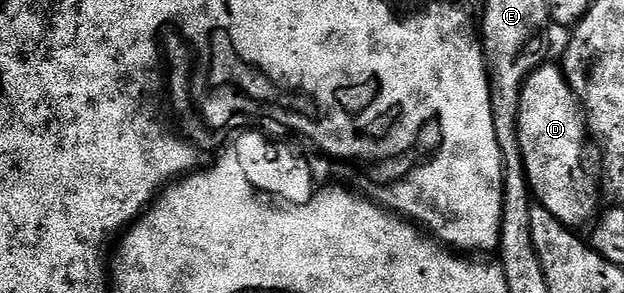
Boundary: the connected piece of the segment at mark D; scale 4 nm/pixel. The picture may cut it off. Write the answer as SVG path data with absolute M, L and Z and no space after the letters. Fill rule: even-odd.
M541 65L532 72L520 91L520 116L518 117L518 137L520 152L524 158L524 168L528 174L528 186L535 202L549 211L558 222L569 229L580 229L583 223L591 224L597 218L596 206L602 200L595 178L588 176L584 168L584 139L586 143L586 120L576 95L570 89L568 79L559 66Z

